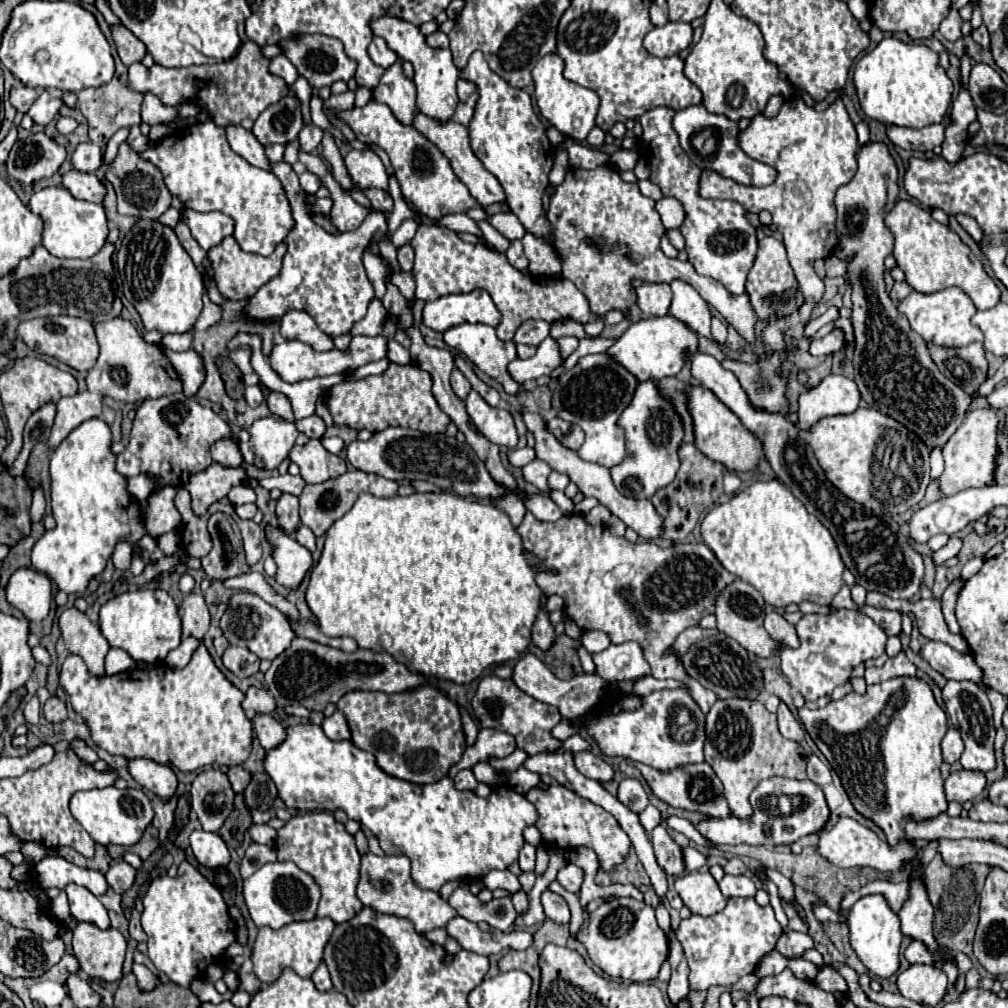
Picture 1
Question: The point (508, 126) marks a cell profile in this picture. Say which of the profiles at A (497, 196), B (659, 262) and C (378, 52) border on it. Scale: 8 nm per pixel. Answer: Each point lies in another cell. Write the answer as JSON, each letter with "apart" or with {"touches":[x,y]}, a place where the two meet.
{"A":{"touches":[485,167]},"B":{"touches":[553,227]},"C":"apart"}

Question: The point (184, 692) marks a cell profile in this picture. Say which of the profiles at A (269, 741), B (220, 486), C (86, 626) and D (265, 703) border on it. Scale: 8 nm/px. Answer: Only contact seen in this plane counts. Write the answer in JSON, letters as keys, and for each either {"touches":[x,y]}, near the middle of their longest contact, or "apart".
{"A":{"touches":[252,724]},"B":"apart","C":{"touches":[87,665]},"D":{"touches":[242,706]}}

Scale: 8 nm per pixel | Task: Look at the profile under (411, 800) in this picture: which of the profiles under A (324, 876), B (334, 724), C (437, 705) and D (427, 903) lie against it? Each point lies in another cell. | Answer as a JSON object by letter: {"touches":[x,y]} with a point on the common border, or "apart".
{"A":{"touches":[320,810]},"B":{"touches":[332,738]},"C":{"touches":[391,774]},"D":{"touches":[410,872]}}

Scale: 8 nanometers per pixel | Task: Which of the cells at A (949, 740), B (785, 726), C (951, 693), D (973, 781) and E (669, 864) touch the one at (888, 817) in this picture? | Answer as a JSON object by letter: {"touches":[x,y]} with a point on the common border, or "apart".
{"A":{"touches":[940,745]},"B":{"touches":[801,725]},"C":{"touches":[946,716]},"D":{"touches":[944,791]},"E":"apart"}

